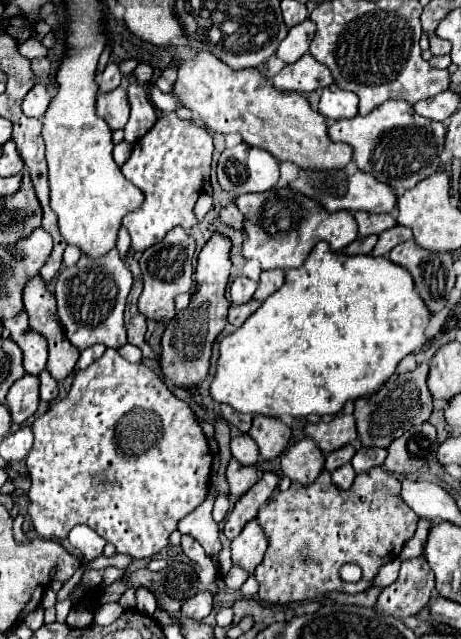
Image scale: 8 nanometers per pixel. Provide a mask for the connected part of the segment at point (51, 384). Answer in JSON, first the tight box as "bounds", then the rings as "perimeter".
{"bounds":[39,369,57,401],"perimeter":[[[47,369],[39,373],[39,379],[41,379],[41,401],[53,401],[57,397],[57,381],[51,377]]]}

